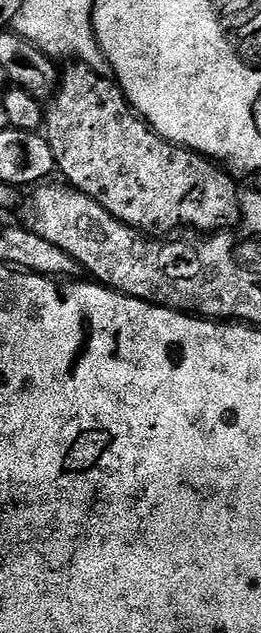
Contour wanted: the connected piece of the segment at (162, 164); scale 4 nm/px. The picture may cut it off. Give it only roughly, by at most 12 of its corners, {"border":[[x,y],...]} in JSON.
{"border":[[74,62],[56,174],[145,237],[222,226],[234,176],[174,147]]}

